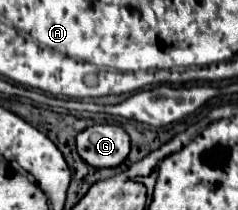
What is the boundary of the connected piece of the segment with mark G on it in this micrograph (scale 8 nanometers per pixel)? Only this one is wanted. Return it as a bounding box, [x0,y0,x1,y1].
[77,125,129,167]

